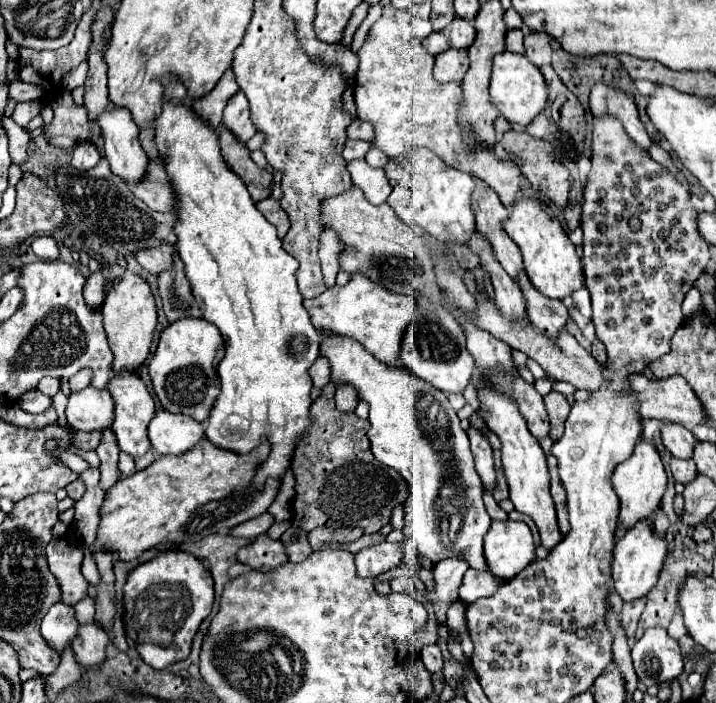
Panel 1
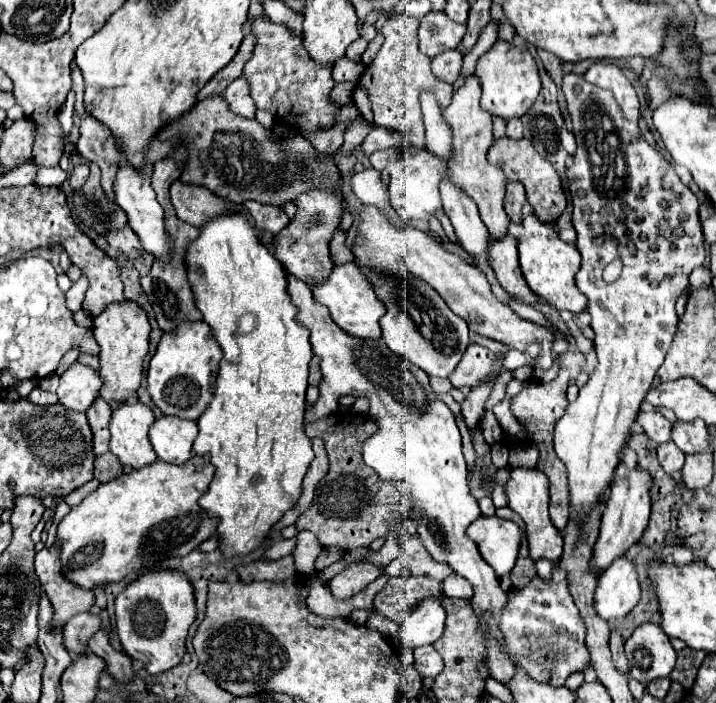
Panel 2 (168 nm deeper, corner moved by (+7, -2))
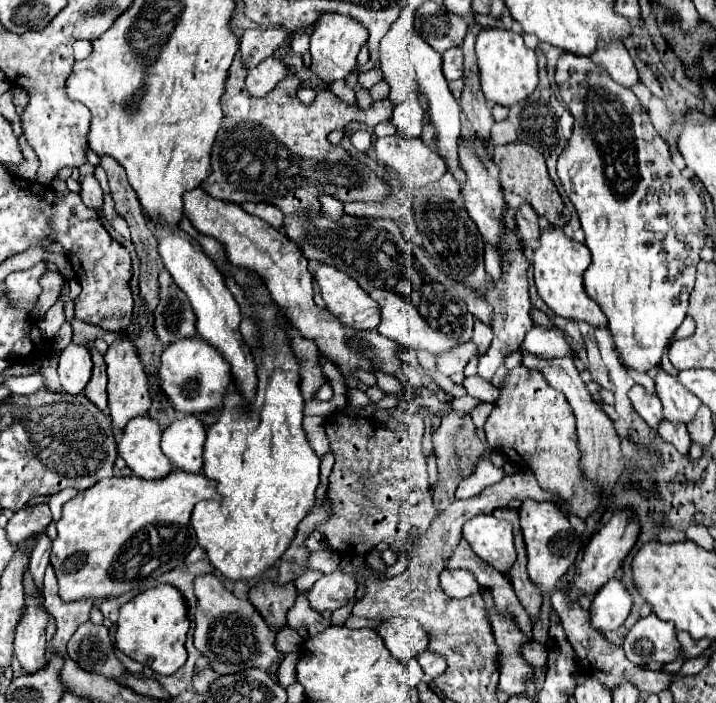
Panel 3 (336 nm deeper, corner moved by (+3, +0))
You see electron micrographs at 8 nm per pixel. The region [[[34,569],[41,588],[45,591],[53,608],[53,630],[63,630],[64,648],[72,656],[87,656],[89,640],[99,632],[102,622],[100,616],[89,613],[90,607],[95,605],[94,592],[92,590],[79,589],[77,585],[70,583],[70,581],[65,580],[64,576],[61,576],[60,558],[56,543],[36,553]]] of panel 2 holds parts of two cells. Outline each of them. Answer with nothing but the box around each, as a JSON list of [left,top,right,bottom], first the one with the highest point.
[[34,544,95,628],[63,612,102,656]]

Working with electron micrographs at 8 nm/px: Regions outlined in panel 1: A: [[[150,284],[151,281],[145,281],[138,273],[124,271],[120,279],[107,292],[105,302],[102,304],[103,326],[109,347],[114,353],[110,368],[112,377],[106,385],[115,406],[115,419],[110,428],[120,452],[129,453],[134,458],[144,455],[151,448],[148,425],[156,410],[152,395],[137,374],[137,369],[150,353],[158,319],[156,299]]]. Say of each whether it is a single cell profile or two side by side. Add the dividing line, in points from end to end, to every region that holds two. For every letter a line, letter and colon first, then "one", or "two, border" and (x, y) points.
A: two, border (111, 367), (115, 370), (127, 368), (136, 371)

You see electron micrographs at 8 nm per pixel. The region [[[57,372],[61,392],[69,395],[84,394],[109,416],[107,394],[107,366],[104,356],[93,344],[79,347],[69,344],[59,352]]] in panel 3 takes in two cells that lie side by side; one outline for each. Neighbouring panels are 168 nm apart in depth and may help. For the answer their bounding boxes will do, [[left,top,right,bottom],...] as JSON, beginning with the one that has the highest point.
[[84,344,109,416],[57,344,93,396]]

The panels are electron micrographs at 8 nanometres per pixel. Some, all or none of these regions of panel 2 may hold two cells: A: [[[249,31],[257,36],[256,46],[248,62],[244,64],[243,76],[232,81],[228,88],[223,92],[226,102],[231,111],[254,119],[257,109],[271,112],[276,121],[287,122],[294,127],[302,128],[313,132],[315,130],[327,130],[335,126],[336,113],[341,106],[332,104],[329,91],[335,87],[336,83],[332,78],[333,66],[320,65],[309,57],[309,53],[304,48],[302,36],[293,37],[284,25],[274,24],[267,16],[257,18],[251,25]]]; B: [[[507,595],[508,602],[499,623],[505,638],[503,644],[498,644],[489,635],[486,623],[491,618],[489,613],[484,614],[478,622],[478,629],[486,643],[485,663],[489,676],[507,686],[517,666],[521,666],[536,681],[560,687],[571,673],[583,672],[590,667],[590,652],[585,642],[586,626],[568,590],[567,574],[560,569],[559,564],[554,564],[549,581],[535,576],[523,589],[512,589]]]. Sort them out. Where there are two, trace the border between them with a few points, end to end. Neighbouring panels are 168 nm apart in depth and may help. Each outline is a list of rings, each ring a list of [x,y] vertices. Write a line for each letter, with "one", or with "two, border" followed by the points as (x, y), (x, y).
A: two, border (244, 76), (249, 86), (251, 99), (257, 108)
B: one

